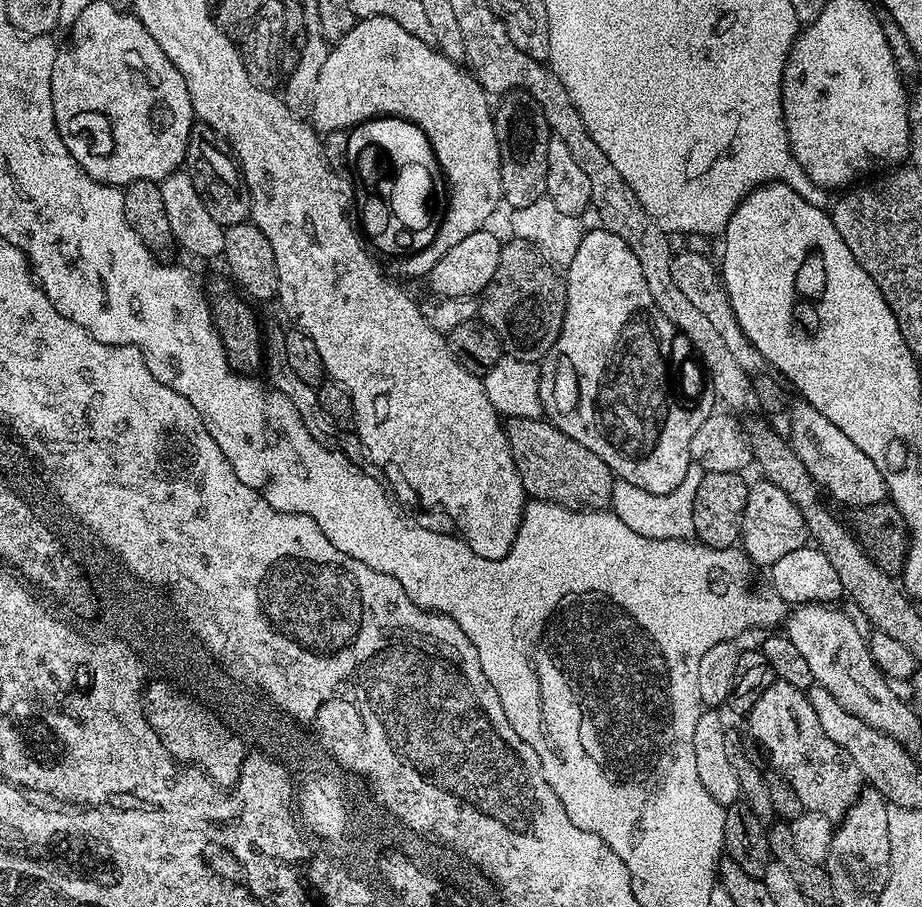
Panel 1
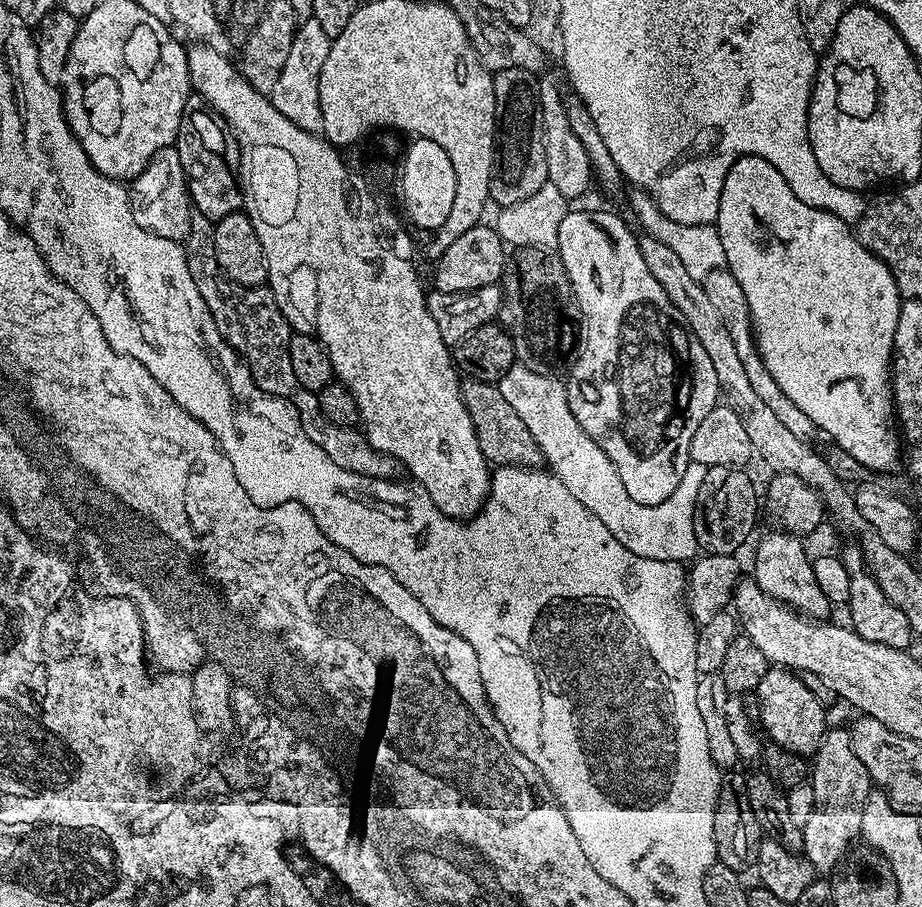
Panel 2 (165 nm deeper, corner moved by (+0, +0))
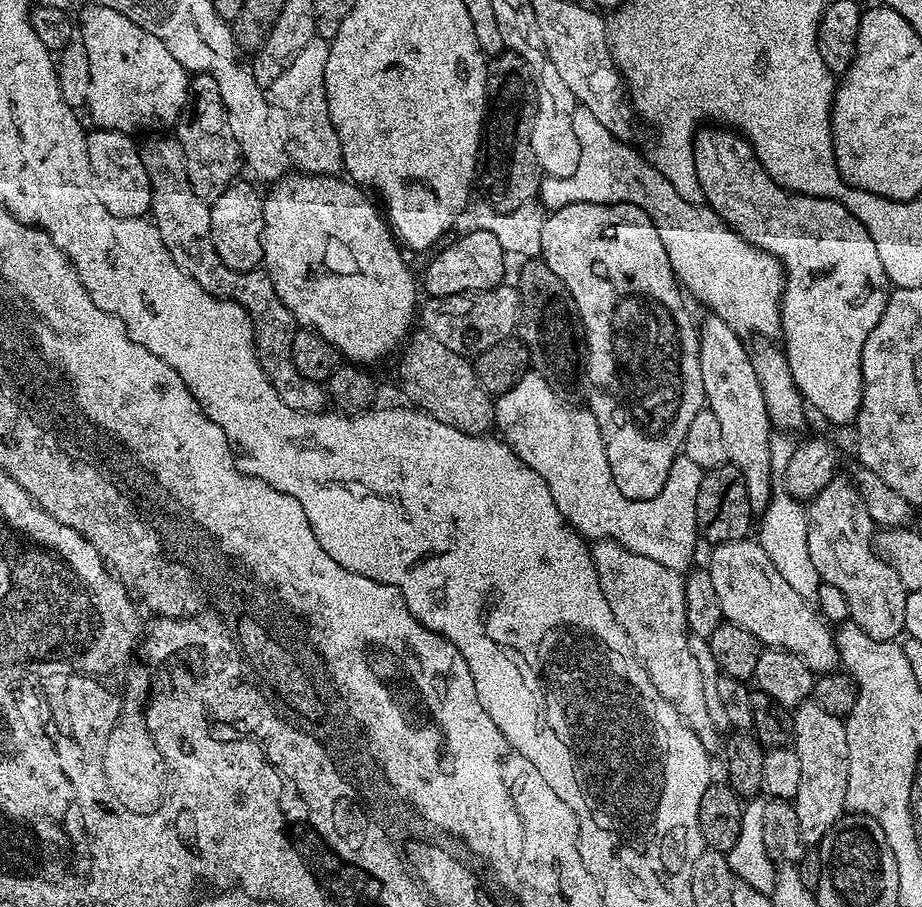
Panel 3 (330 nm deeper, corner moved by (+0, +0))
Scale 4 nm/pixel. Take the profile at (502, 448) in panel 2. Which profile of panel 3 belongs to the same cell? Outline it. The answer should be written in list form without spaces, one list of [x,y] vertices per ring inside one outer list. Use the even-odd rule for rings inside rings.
[[[416,331],[403,345],[404,361],[396,368],[404,379],[404,396],[409,400],[405,401],[438,422],[446,422],[446,426],[454,426],[471,436],[491,433],[496,422],[496,406],[493,397],[478,382],[473,361],[454,354],[454,350],[442,346],[429,332]]]

